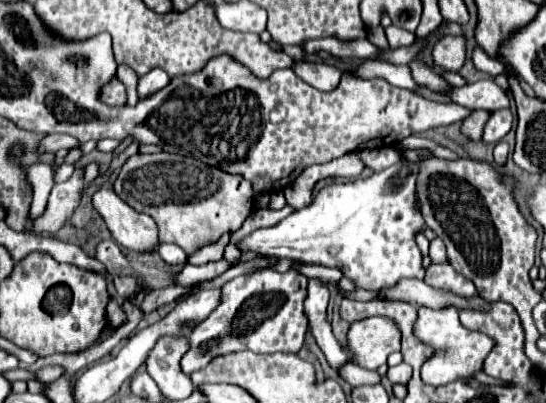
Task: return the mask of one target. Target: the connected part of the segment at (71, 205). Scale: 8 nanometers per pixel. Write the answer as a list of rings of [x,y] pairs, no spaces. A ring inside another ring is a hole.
[[[75,169],[73,177],[67,183],[55,185],[51,195],[49,195],[49,203],[45,213],[35,221],[33,231],[47,231],[47,233],[55,233],[57,229],[63,227],[65,221],[71,219],[73,211],[79,205],[81,199],[81,189],[83,189],[83,181],[81,181],[83,169]]]

